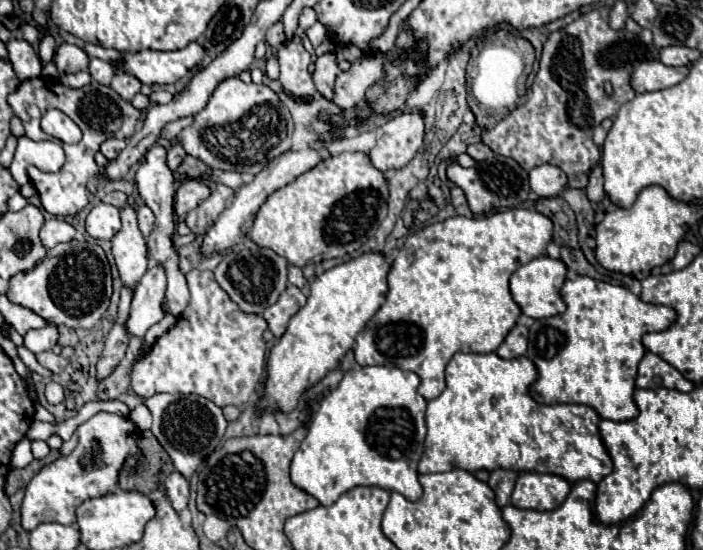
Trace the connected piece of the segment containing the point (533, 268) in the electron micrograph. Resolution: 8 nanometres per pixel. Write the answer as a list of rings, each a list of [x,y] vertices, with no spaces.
[[[541,255],[527,265],[521,265],[513,275],[511,275],[511,295],[515,303],[521,307],[521,311],[533,319],[543,319],[543,317],[553,317],[559,315],[567,309],[565,301],[561,299],[561,285],[567,277],[567,267],[561,259],[551,259],[549,255]]]

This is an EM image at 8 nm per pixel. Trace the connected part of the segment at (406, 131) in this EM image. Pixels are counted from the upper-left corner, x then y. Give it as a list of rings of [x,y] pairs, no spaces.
[[[403,113],[377,129],[377,145],[369,153],[375,169],[389,171],[405,167],[423,143],[423,119],[419,113]]]

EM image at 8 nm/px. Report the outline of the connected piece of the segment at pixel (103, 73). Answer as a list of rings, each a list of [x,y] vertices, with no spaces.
[[[91,59],[89,73],[91,73],[91,79],[97,81],[99,85],[109,85],[111,77],[115,75],[115,73],[111,73],[111,63],[101,61],[101,59]]]

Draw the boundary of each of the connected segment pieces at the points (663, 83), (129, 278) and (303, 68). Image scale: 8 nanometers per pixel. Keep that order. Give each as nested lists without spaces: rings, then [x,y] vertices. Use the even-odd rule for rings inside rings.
[[[645,60],[635,65],[629,83],[635,93],[647,93],[673,87],[685,77],[687,67],[667,67],[659,60]]]
[[[123,207],[121,209],[121,231],[115,233],[111,239],[113,243],[113,257],[123,281],[123,287],[133,289],[139,279],[147,271],[147,247],[143,233],[137,227],[137,217],[133,207]]]
[[[295,37],[293,41],[285,43],[277,51],[281,77],[279,83],[283,91],[287,91],[293,99],[309,99],[315,95],[315,85],[309,73],[311,55],[305,51],[303,41]]]

